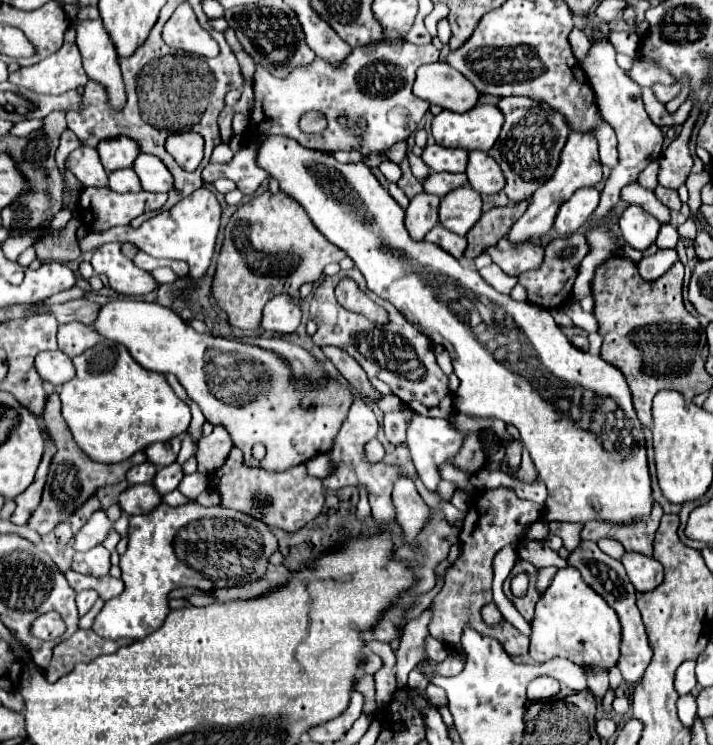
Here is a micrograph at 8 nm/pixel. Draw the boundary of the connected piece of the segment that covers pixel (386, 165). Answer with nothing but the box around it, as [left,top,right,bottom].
[378,161,400,181]

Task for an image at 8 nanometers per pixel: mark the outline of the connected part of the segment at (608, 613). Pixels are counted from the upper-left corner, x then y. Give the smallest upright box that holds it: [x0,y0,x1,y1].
[530,569,620,671]

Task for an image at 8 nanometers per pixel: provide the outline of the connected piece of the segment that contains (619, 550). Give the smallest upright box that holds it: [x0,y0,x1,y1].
[598,539,624,559]

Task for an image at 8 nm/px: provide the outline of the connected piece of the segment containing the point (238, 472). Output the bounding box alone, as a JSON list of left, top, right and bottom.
[210,447,324,531]

